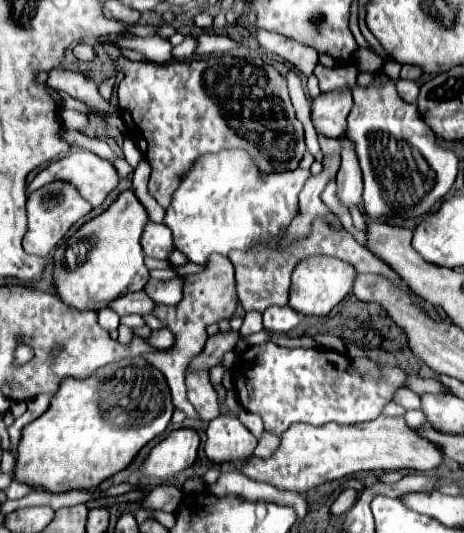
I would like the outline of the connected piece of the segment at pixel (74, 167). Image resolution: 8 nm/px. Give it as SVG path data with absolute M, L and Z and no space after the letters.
M78 150L78 152L72 152L72 154L68 154L68 156L60 158L60 160L56 160L56 162L50 162L48 168L40 170L40 172L34 176L34 180L28 184L28 190L26 190L26 192L30 194L30 192L34 192L36 188L42 188L42 184L56 182L56 180L60 180L60 182L70 182L70 184L84 196L84 200L88 200L88 202L92 204L92 208L98 208L98 206L104 202L104 198L116 188L116 184L118 184L118 174L116 174L114 166L112 166L108 160L102 160L100 156L96 156L96 154L88 152L88 150Z

